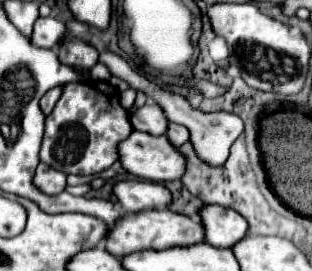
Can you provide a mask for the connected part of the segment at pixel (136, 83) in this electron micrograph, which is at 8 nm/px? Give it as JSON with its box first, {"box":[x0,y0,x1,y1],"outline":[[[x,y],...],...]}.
{"box":[98,50,244,164],"outline":[[[102,50],[100,56],[98,56],[98,62],[104,64],[104,66],[108,66],[108,70],[110,70],[112,76],[116,76],[116,78],[128,82],[130,88],[144,92],[150,102],[162,106],[162,110],[166,112],[166,116],[168,116],[170,122],[184,124],[184,126],[190,130],[190,140],[192,140],[194,150],[198,152],[198,156],[202,156],[202,160],[206,160],[208,164],[224,164],[230,146],[234,144],[234,140],[236,140],[236,138],[242,134],[242,130],[244,130],[244,124],[242,124],[242,118],[240,118],[240,116],[236,116],[236,114],[232,114],[232,112],[224,112],[224,110],[222,110],[222,112],[202,112],[202,110],[198,110],[198,108],[190,106],[190,102],[188,102],[184,96],[174,94],[174,92],[168,92],[168,90],[160,88],[158,84],[150,82],[146,76],[134,72],[134,70],[130,68],[130,64],[128,64],[122,56],[118,56],[118,54],[110,52],[110,50]]]}

